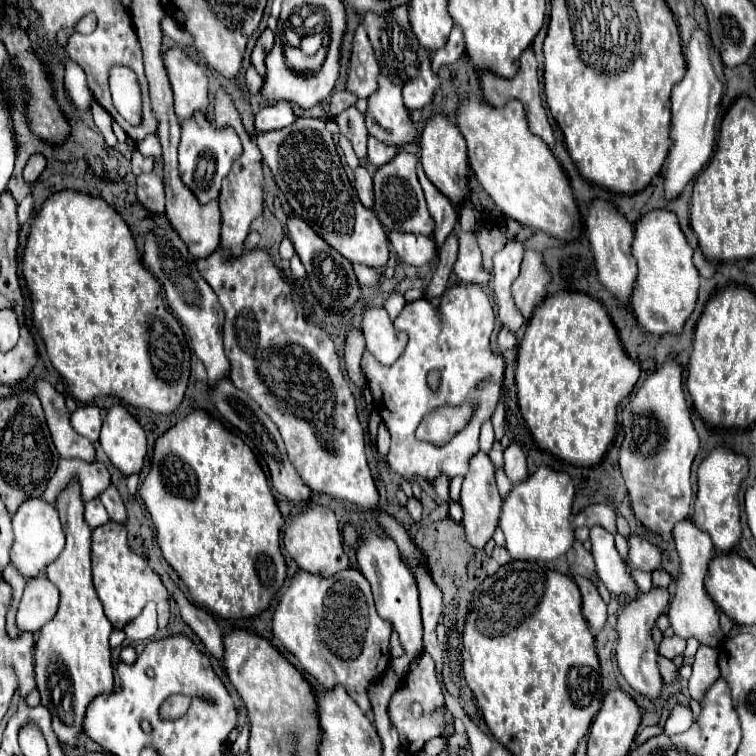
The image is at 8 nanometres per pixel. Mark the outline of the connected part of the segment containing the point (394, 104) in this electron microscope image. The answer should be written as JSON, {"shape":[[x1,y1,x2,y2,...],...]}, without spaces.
{"shape":[[379,76,379,90,367,100,367,130,381,142,407,144,415,138,415,126,409,118,409,110,403,106,399,86]]}

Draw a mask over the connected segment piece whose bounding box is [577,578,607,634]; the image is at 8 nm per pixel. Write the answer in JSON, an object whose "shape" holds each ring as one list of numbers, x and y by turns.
{"shape":[[577,578,581,596,583,596,583,614,589,622,589,626,593,628,593,632,601,632,607,624,607,604,603,602,603,598,599,596,599,592,595,590,593,582,587,578]]}

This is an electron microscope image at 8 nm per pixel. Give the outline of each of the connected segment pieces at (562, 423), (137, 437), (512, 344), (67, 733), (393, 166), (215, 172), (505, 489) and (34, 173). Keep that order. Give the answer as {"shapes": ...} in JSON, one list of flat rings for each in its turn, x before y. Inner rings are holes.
{"shapes":[[[563,290,535,308,519,344,515,384,519,410,543,450,569,464,597,464,615,436,617,406,637,378,639,366,625,354,599,300]],[[113,406,107,412,99,442,111,464,125,476,137,474,143,468,147,438,141,424,123,406]],[[501,330,499,332,499,336,497,336,497,352,499,354,503,354,503,352,507,352,507,350,515,350,517,348,517,338,509,332,509,330]],[[75,482,57,498,57,512,67,536,67,544,59,558,47,566,47,578,59,588,61,602,55,618,37,634,35,646,35,680,41,694,41,704,51,710,53,730,59,742,67,748,77,748,83,734,83,718,87,706,99,694,113,690,113,666,109,636,113,626,105,616,103,604,97,598,91,578,91,530,83,518,83,500],[63,702,71,702,71,722,63,720]],[[399,152,391,162,381,166,375,176,373,176,373,186,375,186,375,204,373,212,377,214,379,222,383,228,389,230,401,230,401,232,411,232,411,234,423,234,431,236,431,230,435,230,431,222,431,214,427,210,427,202,421,190,421,184,417,180,417,156,411,152]],[[203,112,181,122,181,180,199,198,199,202,209,202,219,196,221,182,229,174,235,158,243,152,239,136,231,128,217,128]],[[499,468,499,470,495,472,495,478,497,478,497,488,499,488,499,494,505,498,505,496,509,494,509,490,511,490,511,482,509,482,509,478,507,478,505,470,503,470,503,468]],[[35,154,35,156,31,156,29,158,29,162,25,164,25,168,23,168,23,178,25,178,25,182,35,182,39,176,41,176,41,172,45,170,45,158,41,156,41,154]]]}

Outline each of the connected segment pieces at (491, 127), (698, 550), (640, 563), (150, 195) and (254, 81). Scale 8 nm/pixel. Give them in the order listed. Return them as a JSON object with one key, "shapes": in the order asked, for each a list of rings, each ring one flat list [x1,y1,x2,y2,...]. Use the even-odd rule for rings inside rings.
{"shapes":[[[473,96,461,98,457,126,467,140,469,164,475,178,507,218,561,242,573,242,577,238,573,230,575,226,583,226,583,222,571,184,547,144,531,134,527,114,519,100,511,100,505,108,493,108]],[[685,518,683,522,675,524,673,538,675,538,679,558,681,558,681,574,677,578,677,592,673,594,671,604,669,604,669,626,679,638,695,636,699,642,711,644,717,648,723,640,723,632,719,628,719,610,703,586,707,564,715,554,711,536,705,530,699,530,689,518]],[[637,534,627,536,627,542,629,542,629,554,627,558,623,558,623,562,629,574,633,574,635,570,651,574,653,570,661,568,665,552,659,546,651,544,647,538]],[[155,172,137,176,137,200,153,214,159,214,165,210,163,180]],[[251,66,247,72,245,72,245,84,247,84,247,90,257,96,261,94,261,86,263,86,263,78,257,74,257,70]]]}

